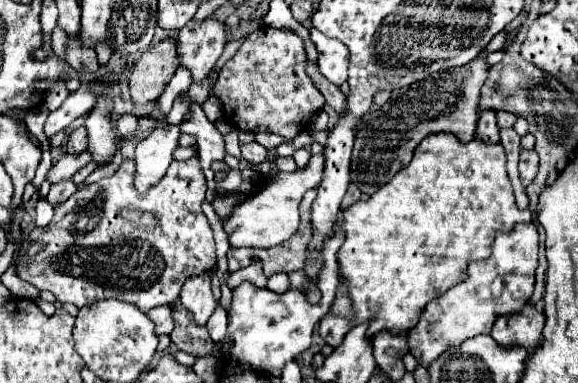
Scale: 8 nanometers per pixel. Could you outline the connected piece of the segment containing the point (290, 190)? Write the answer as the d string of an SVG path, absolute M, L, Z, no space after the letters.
M323 154L311 156L311 162L303 170L295 172L277 172L273 178L269 178L267 186L259 190L255 196L247 198L243 204L235 206L231 216L225 222L225 232L229 236L231 247L255 247L269 248L275 244L281 244L289 240L299 226L299 202L303 194L315 186L319 186L323 178Z

